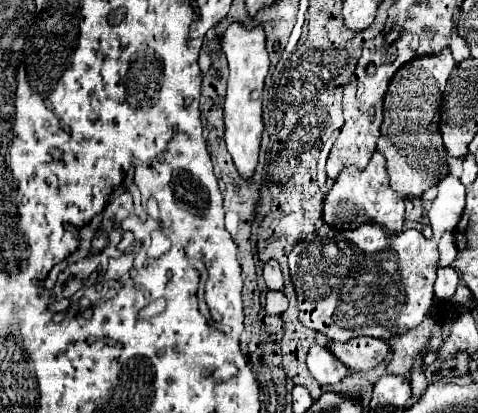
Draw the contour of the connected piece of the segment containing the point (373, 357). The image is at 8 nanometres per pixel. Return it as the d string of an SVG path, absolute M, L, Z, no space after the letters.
M361 336L361 338L349 340L345 344L333 342L333 344L329 344L329 348L353 372L371 370L371 368L379 366L389 354L387 342L383 342L379 338L371 338L371 336Z

